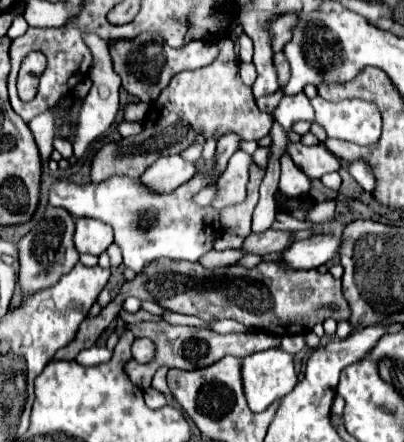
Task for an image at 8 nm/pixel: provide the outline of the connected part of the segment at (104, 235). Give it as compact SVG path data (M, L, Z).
M78 218L76 220L76 232L74 232L74 244L80 254L94 254L100 256L106 252L106 248L114 240L110 238L110 226L94 220L94 218Z

